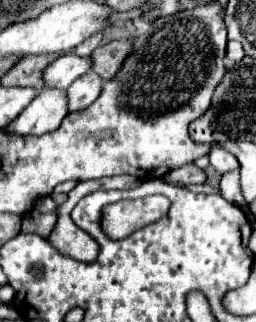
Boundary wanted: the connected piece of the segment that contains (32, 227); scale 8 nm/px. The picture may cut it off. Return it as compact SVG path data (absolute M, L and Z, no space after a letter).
M32 210L27 214L27 217L23 219L23 227L21 231L23 233L31 233L41 235L41 237L47 237L53 229L53 225L57 223L57 211L51 211L51 213L40 213L37 210Z

